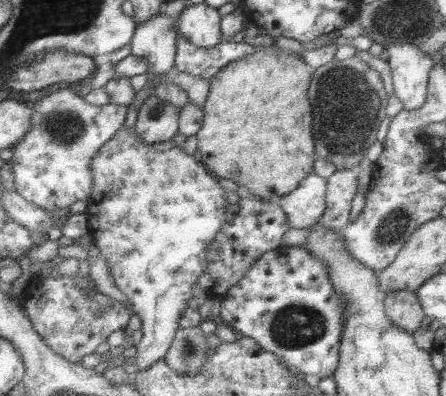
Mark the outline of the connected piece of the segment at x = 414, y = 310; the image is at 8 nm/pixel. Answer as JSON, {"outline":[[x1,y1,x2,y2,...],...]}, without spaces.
{"outline":[[408,290,384,294,386,317,398,329,413,334,422,327,425,315,415,292]]}

